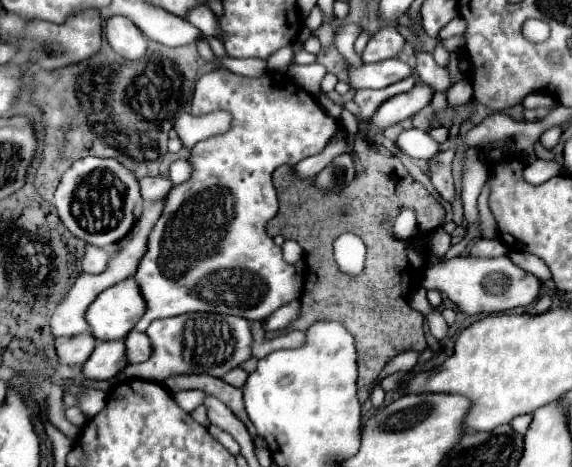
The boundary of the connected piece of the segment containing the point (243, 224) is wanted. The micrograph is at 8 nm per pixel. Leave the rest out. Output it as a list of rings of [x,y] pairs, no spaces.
[[[213,70],[201,76],[195,84],[191,114],[203,116],[219,110],[233,116],[231,128],[225,134],[211,136],[193,146],[189,154],[193,174],[187,182],[171,188],[165,210],[149,236],[147,254],[137,268],[135,280],[147,308],[135,324],[135,330],[139,332],[145,332],[157,318],[179,316],[185,312],[219,312],[243,316],[247,320],[267,320],[269,314],[287,302],[297,300],[301,294],[303,278],[283,260],[281,248],[265,230],[267,222],[277,214],[277,196],[271,174],[281,164],[293,166],[307,156],[319,154],[331,138],[343,130],[343,120],[331,118],[307,90],[289,80],[277,80],[277,72],[267,72],[261,78],[243,78],[227,70]]]

